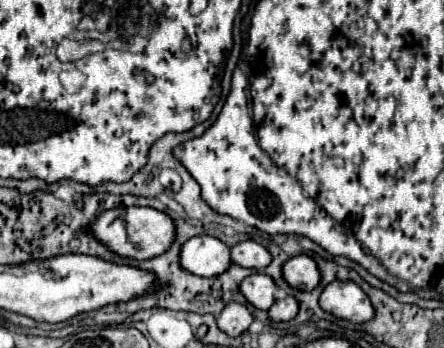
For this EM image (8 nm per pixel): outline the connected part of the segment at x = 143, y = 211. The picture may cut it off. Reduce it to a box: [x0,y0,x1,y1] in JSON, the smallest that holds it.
[88,207,176,261]

